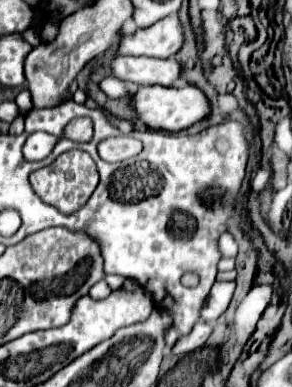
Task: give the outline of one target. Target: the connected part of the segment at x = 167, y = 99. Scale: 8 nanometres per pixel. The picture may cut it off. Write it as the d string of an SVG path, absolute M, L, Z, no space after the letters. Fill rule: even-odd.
M184 85L184 87L142 87L136 95L134 95L134 107L138 111L138 115L142 117L142 121L152 127L152 129L164 129L164 131L182 131L192 127L194 123L204 121L212 107L208 97L194 85Z

